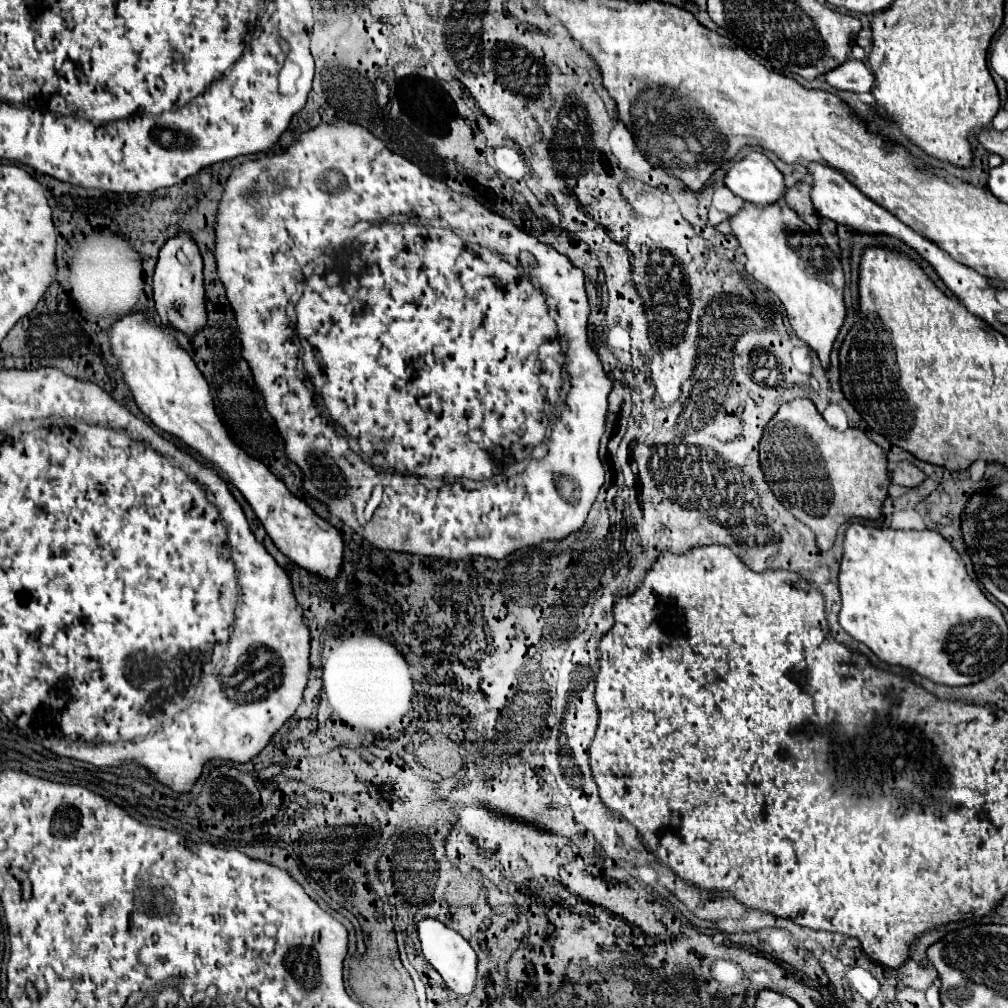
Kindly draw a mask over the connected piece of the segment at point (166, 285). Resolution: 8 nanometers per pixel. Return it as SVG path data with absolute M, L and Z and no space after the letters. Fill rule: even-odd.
M178 232L168 238L160 248L156 272L154 272L154 300L156 312L164 324L184 334L196 334L206 324L204 310L204 284L202 284L202 256L196 240L190 232Z

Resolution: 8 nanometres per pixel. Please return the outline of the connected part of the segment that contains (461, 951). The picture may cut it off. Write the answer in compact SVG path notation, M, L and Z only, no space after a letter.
M432 918L418 922L418 934L422 942L422 954L436 968L436 972L444 978L446 986L454 990L456 994L472 994L476 986L476 978L478 978L478 956L472 950L472 946L458 932L450 930L448 926Z

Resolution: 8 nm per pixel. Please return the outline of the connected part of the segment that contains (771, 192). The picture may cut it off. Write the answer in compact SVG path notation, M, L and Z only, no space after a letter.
M748 152L726 172L724 184L742 200L756 206L776 202L784 194L782 172L762 152Z

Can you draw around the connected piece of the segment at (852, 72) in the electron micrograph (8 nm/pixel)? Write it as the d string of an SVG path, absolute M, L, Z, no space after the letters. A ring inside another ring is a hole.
M848 58L844 64L840 64L840 68L834 68L832 72L826 74L826 82L832 88L838 90L850 90L850 92L870 92L872 90L872 72L870 68L854 58Z

